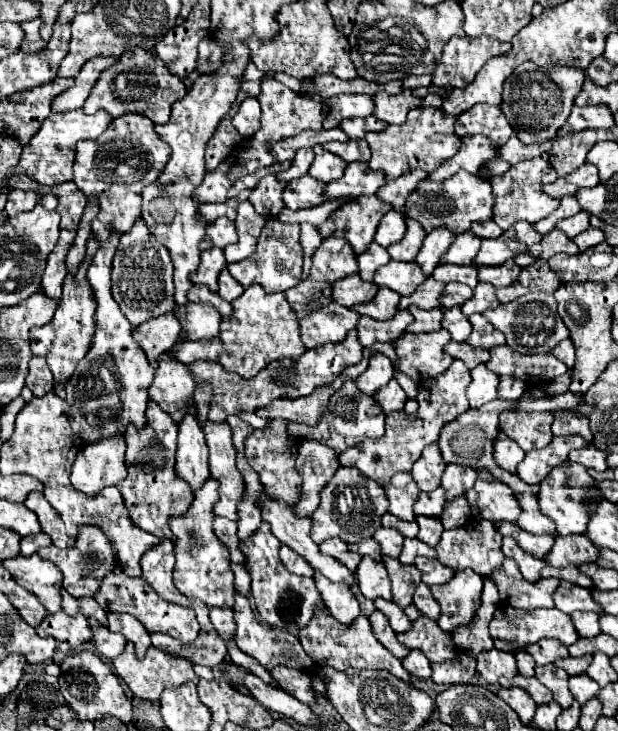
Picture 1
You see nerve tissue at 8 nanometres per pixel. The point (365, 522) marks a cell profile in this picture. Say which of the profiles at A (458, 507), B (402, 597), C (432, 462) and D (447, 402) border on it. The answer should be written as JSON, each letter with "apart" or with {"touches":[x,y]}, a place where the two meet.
{"A":"apart","B":"apart","C":"apart","D":{"touches":[363,474]}}

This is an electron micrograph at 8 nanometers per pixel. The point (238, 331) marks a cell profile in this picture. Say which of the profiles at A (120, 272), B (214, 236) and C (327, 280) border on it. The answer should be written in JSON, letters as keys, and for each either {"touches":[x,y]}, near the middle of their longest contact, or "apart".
{"A":"apart","B":"apart","C":{"touches":[290,307]}}

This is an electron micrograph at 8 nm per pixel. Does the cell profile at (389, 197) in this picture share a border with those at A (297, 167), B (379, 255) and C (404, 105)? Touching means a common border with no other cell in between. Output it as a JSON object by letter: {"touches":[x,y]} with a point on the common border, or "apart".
{"A":"apart","B":"apart","C":"apart"}

